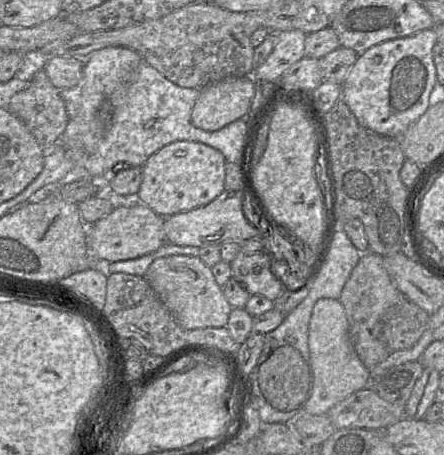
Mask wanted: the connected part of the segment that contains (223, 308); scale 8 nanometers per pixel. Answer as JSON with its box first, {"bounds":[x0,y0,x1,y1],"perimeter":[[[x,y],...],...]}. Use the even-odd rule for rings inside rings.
{"bounds":[143,255,231,329],"perimeter":[[[172,255],[158,258],[143,276],[176,322],[184,329],[225,327],[231,305],[217,284],[212,270],[197,256]]]}

